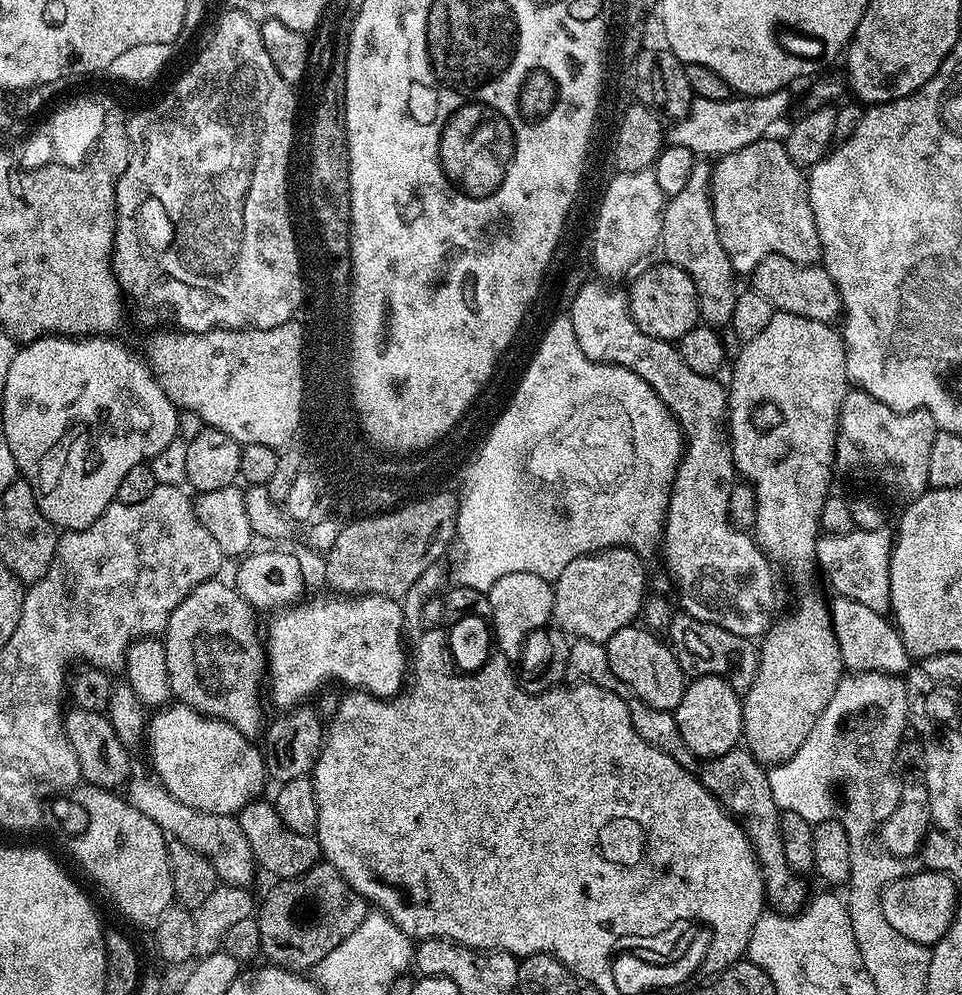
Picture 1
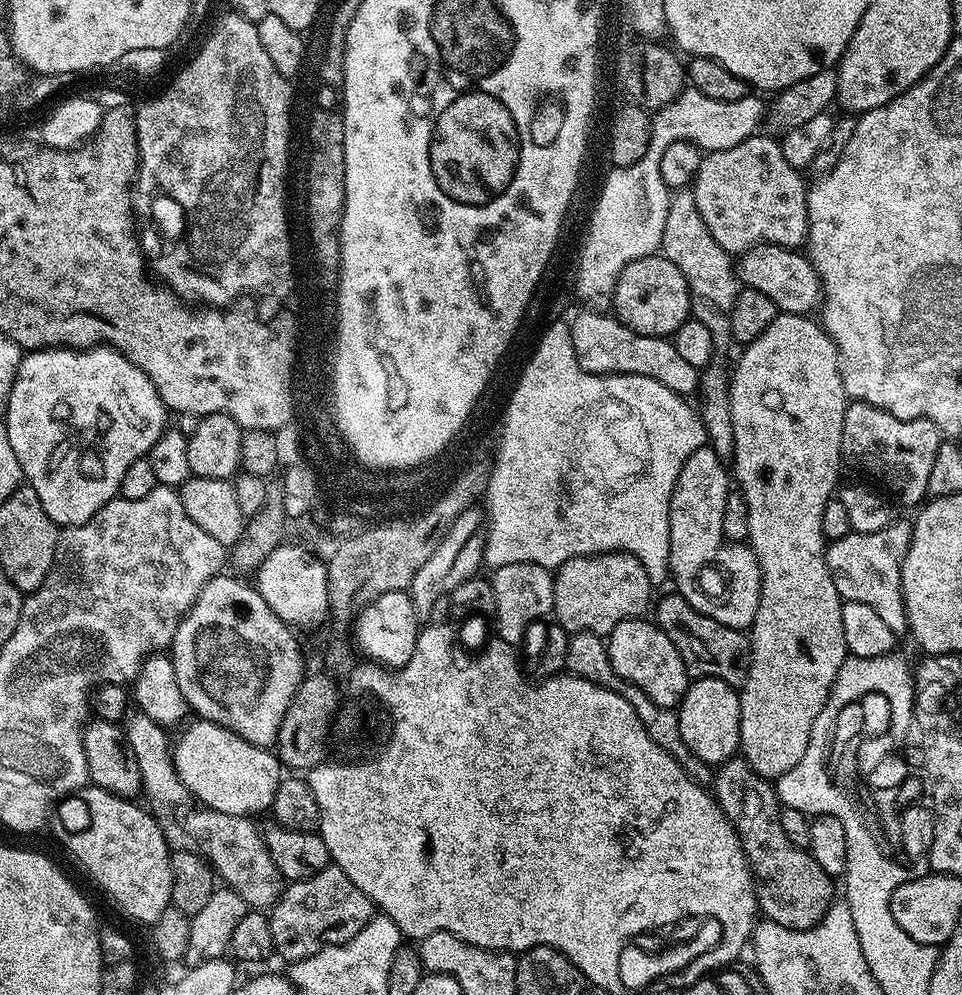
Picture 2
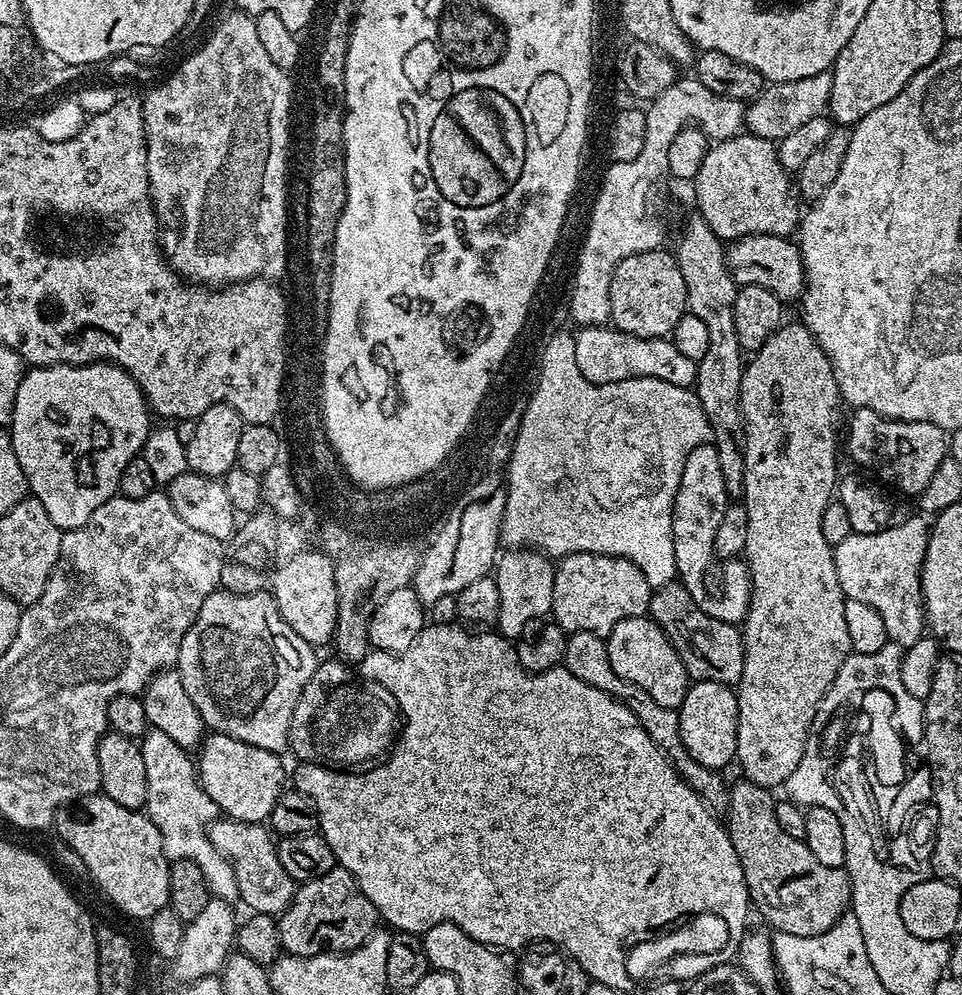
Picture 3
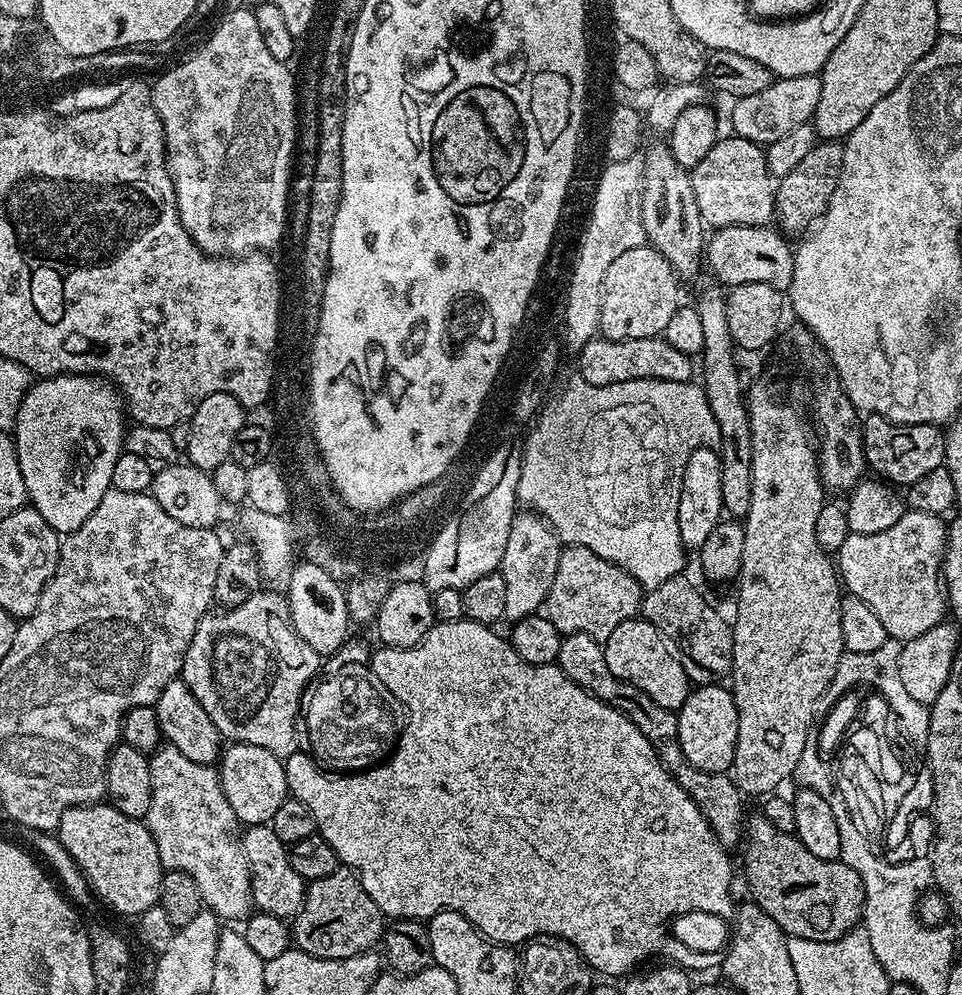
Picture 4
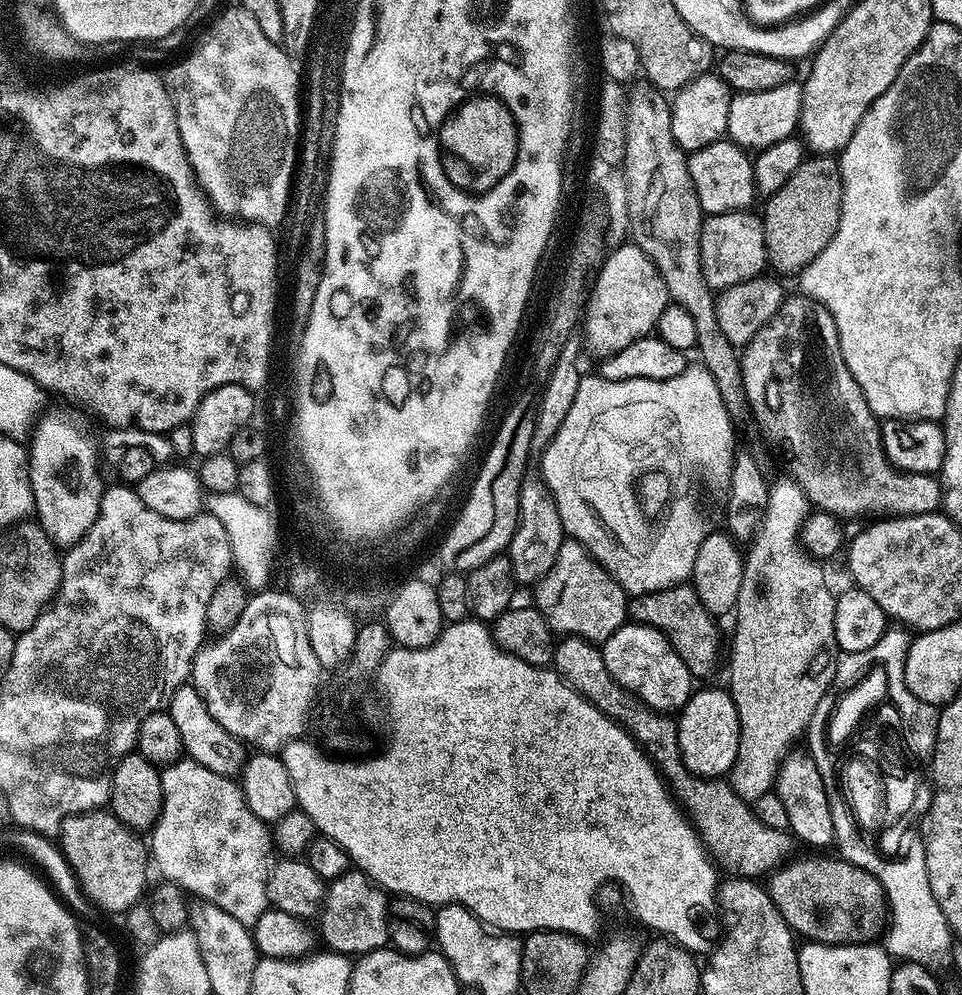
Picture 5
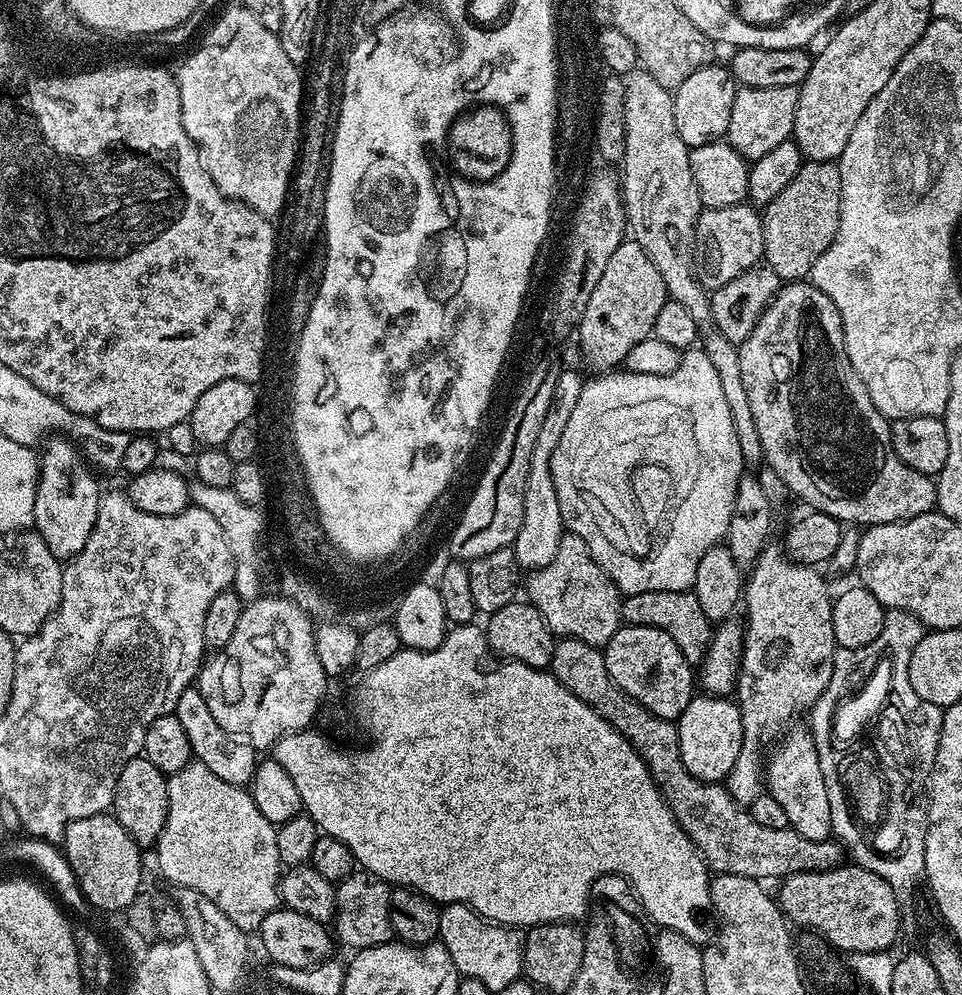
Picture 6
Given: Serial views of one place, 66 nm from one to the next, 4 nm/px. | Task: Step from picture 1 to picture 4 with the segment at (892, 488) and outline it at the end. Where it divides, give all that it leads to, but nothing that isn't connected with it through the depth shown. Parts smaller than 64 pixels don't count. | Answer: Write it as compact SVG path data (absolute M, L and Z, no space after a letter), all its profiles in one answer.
M865 415L862 420L864 433L864 462L869 469L872 468L877 477L891 482L893 485L911 486L919 480L924 480L944 464L944 441L945 433L935 424L893 424L885 416Z

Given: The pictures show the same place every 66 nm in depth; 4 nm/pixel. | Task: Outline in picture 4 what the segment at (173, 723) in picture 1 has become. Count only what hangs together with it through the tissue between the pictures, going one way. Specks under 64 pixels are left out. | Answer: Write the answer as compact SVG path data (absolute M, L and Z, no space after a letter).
M229 743L218 761L220 785L226 794L226 802L244 826L264 826L274 818L278 806L289 799L286 770L281 757L262 750L262 746Z

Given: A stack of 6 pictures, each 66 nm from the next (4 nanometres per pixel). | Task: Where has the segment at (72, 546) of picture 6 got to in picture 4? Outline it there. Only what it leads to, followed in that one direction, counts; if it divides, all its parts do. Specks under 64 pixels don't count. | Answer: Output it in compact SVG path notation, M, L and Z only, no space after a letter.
M49 376L37 379L29 387L16 415L14 443L31 507L42 514L54 531L67 534L78 530L78 526L82 526L82 522L86 522L86 518L98 510L98 502L102 502L112 487L114 462L118 462L126 440L124 420L126 416L122 411L119 391L103 379L91 376Z

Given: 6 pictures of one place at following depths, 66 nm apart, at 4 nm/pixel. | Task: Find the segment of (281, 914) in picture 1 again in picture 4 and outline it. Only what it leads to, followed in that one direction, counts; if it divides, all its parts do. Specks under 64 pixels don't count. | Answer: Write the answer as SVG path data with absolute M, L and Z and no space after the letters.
M341 866L321 880L311 881L304 894L304 904L290 924L290 936L300 951L326 958L345 960L375 949L381 943L386 927L384 913L374 906L374 898L362 890L360 877L347 866Z

